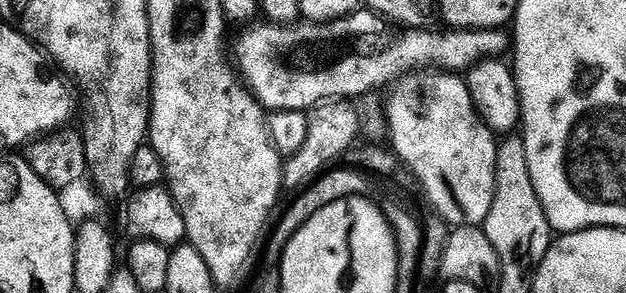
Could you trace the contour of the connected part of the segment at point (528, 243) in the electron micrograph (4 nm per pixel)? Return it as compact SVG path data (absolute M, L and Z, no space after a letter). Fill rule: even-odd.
M517 133L500 140L497 148L497 192L491 213L485 218L483 230L498 260L520 259L523 265L531 262L533 255L542 256L547 253L555 238L555 228L549 223L549 217L531 179L524 134Z

